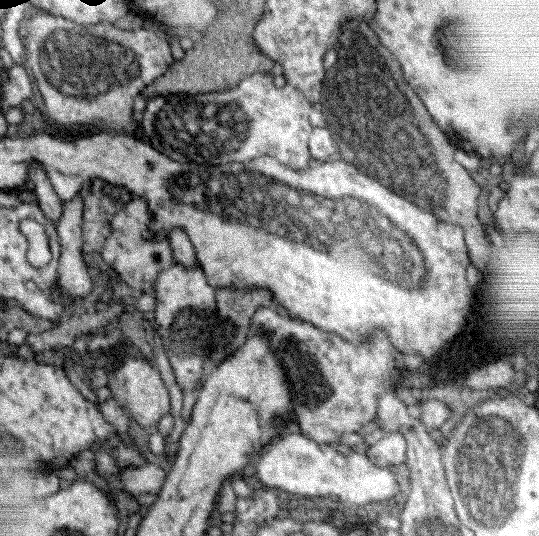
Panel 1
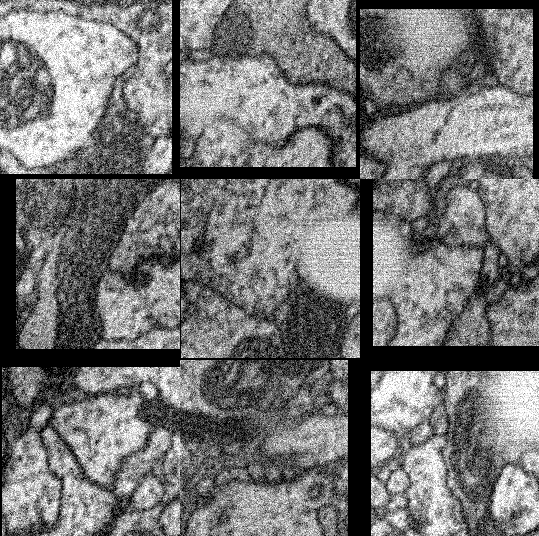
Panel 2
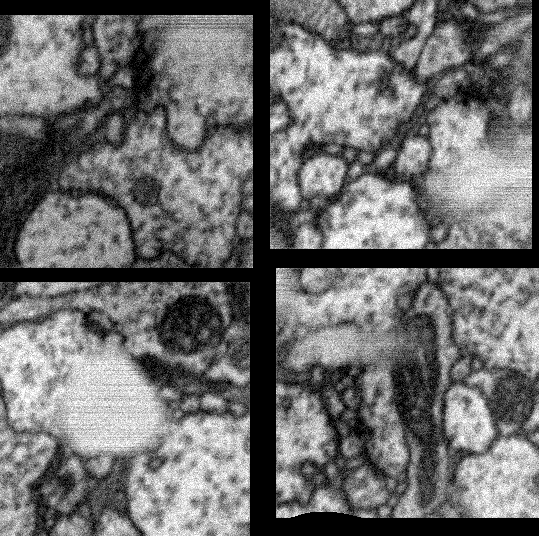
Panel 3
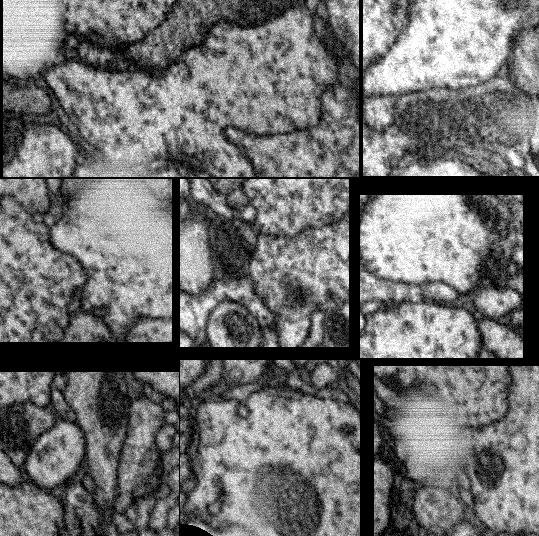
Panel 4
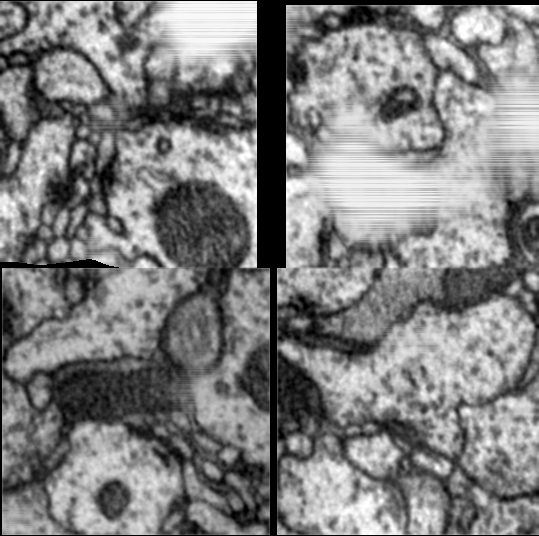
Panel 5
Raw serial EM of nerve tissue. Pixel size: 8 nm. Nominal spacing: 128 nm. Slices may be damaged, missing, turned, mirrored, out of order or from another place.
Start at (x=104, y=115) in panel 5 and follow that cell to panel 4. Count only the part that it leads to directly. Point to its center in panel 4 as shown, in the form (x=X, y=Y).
(x=213, y=376)

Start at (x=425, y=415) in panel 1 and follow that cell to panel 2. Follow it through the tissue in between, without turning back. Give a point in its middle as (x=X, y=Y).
(x=149, y=492)

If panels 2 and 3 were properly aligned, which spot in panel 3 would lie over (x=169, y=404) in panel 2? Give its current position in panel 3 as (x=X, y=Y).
(x=102, y=338)

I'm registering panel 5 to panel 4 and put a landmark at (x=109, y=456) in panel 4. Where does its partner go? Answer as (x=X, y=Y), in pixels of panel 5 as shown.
(x=29, y=166)

